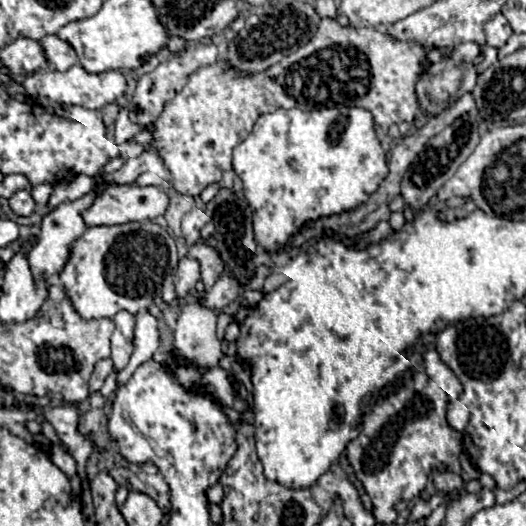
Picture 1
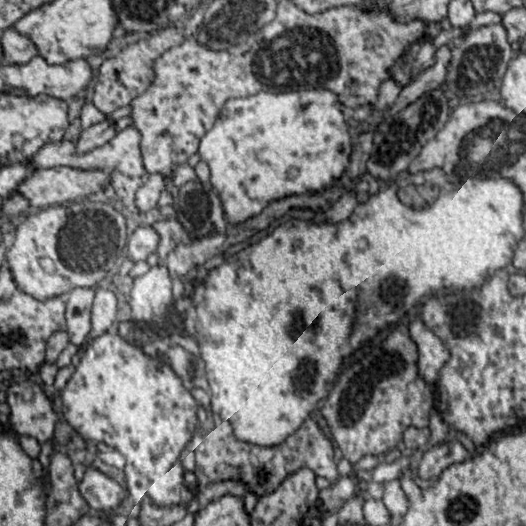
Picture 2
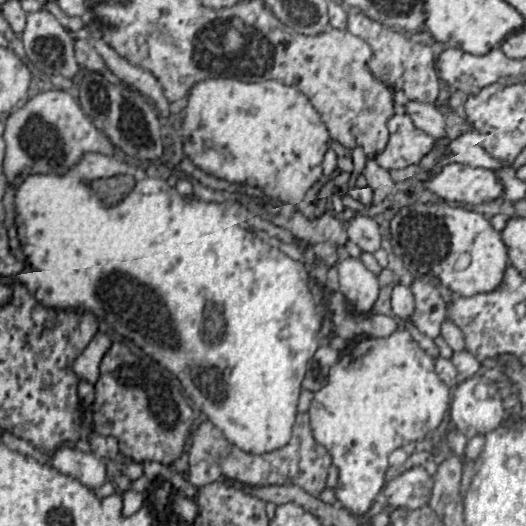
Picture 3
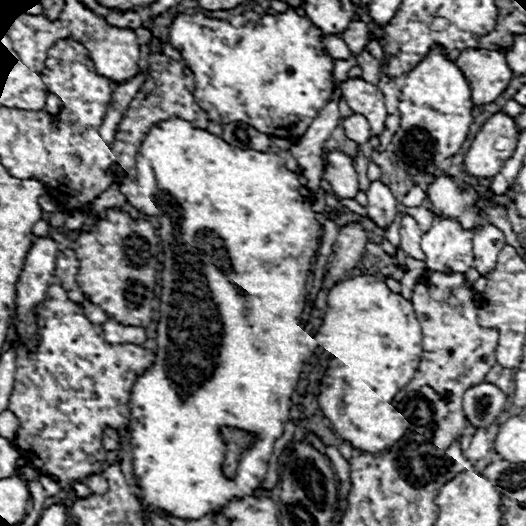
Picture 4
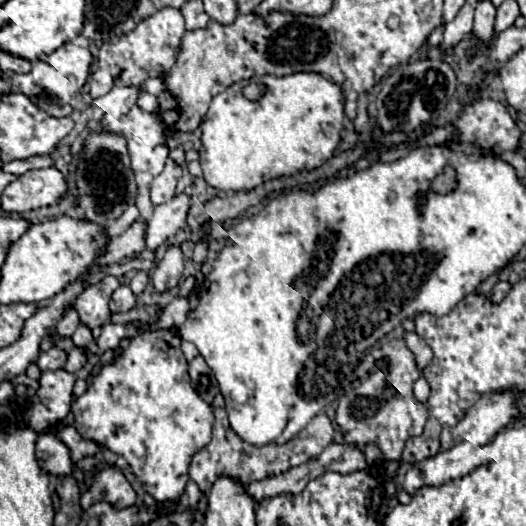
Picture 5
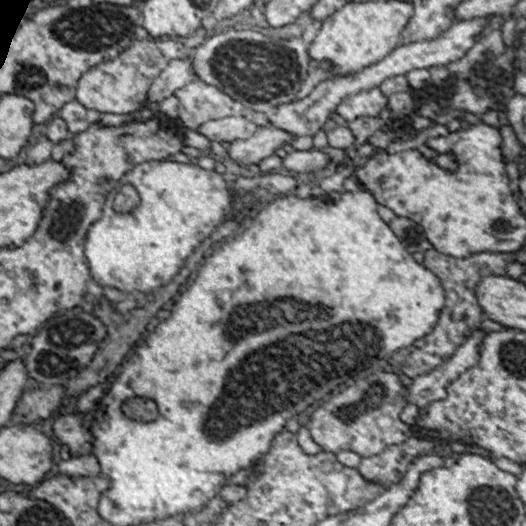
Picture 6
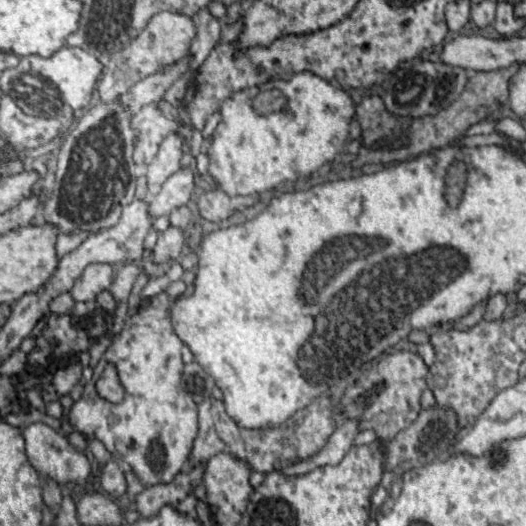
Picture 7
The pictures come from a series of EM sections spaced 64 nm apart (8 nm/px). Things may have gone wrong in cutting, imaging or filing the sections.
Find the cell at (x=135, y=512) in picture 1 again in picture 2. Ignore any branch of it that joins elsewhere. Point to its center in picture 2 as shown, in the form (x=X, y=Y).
(x=103, y=495)

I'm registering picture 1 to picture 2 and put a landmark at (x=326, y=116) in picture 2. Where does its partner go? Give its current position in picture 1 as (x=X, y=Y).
(x=359, y=133)

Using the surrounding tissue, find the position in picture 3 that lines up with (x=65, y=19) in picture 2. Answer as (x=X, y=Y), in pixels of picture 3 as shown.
(x=465, y=8)

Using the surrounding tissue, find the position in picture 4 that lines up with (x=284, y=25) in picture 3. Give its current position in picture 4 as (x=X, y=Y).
(x=458, y=408)

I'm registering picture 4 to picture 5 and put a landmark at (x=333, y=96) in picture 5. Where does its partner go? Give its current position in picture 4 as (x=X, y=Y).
(x=366, y=443)

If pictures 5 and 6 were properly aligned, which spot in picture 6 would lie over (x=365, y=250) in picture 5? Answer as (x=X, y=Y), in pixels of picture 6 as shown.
(x=234, y=356)

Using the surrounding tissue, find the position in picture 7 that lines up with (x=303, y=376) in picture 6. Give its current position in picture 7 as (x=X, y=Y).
(x=366, y=327)

